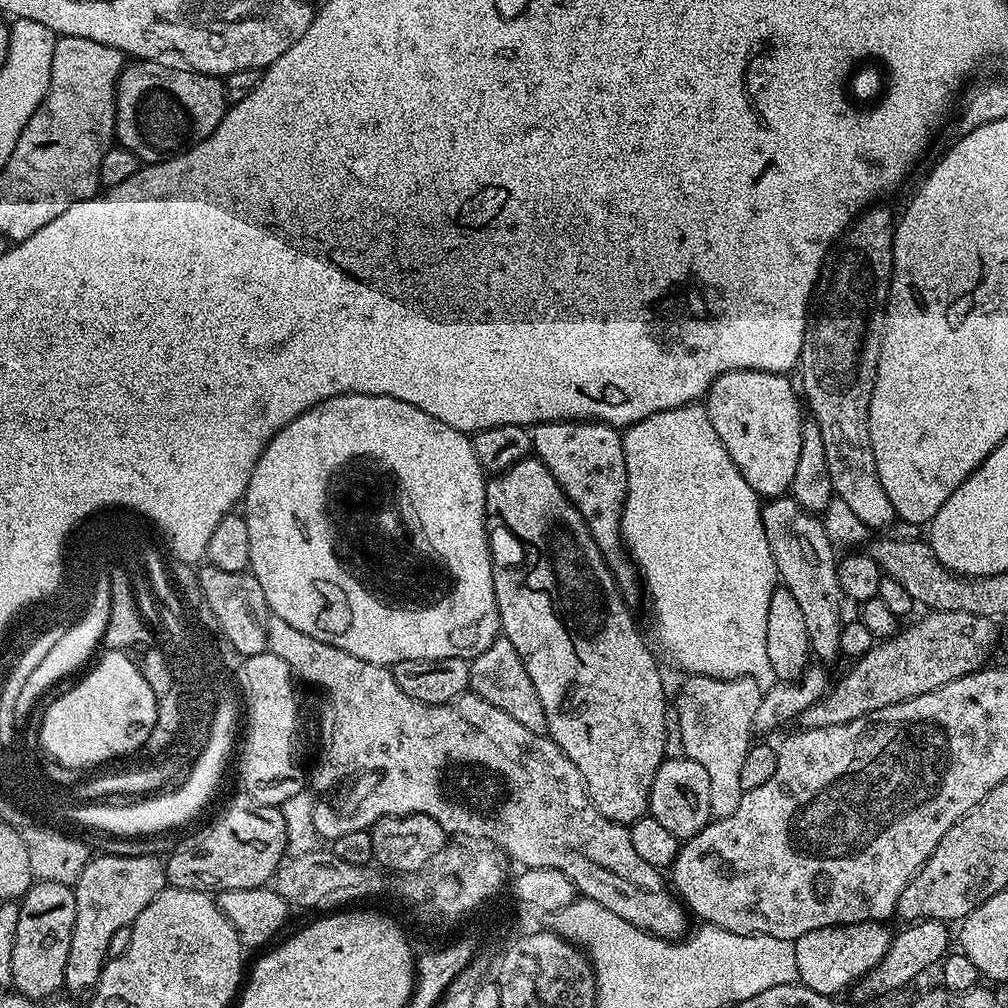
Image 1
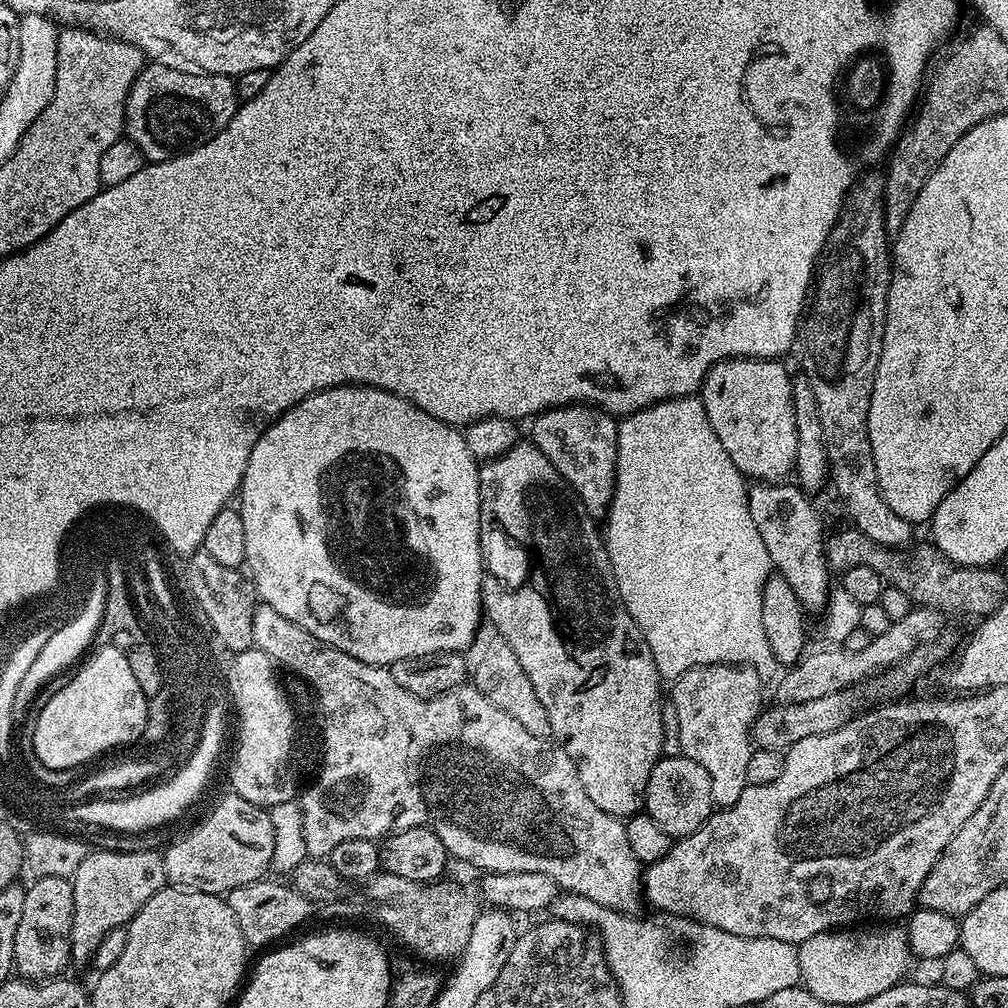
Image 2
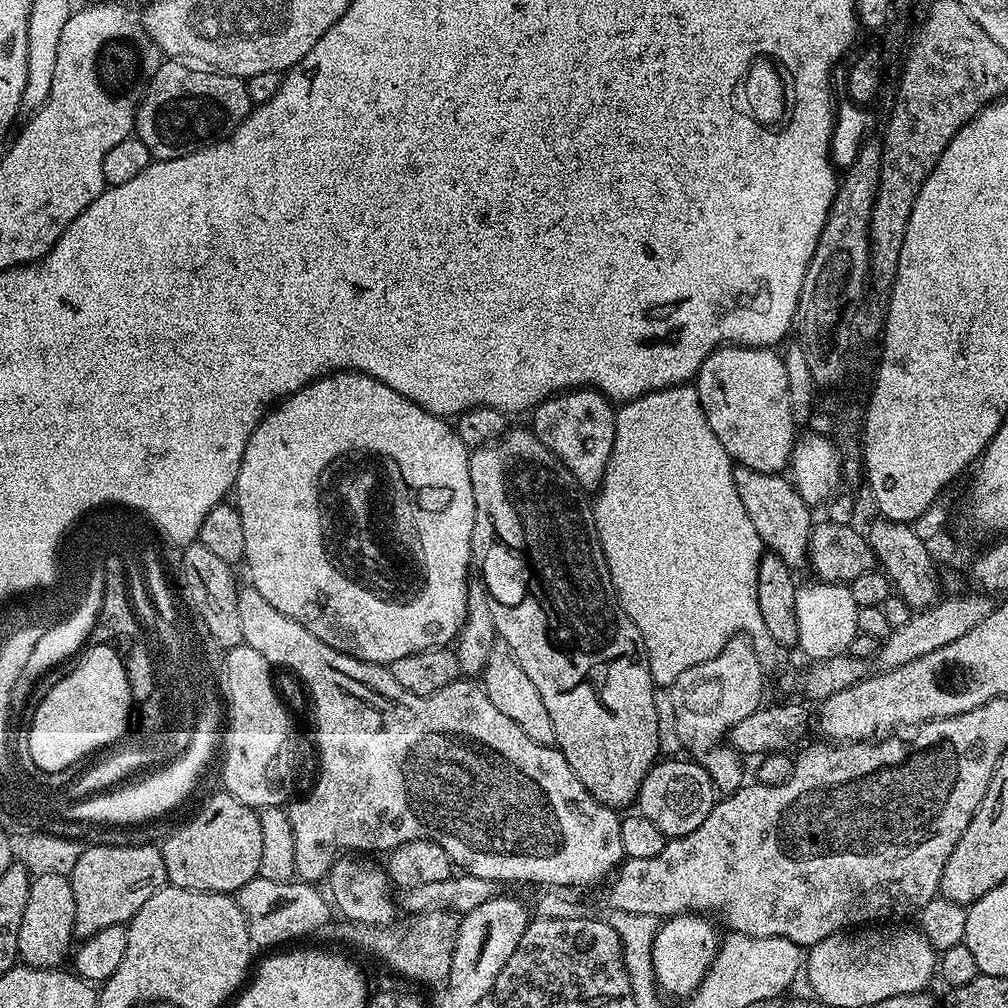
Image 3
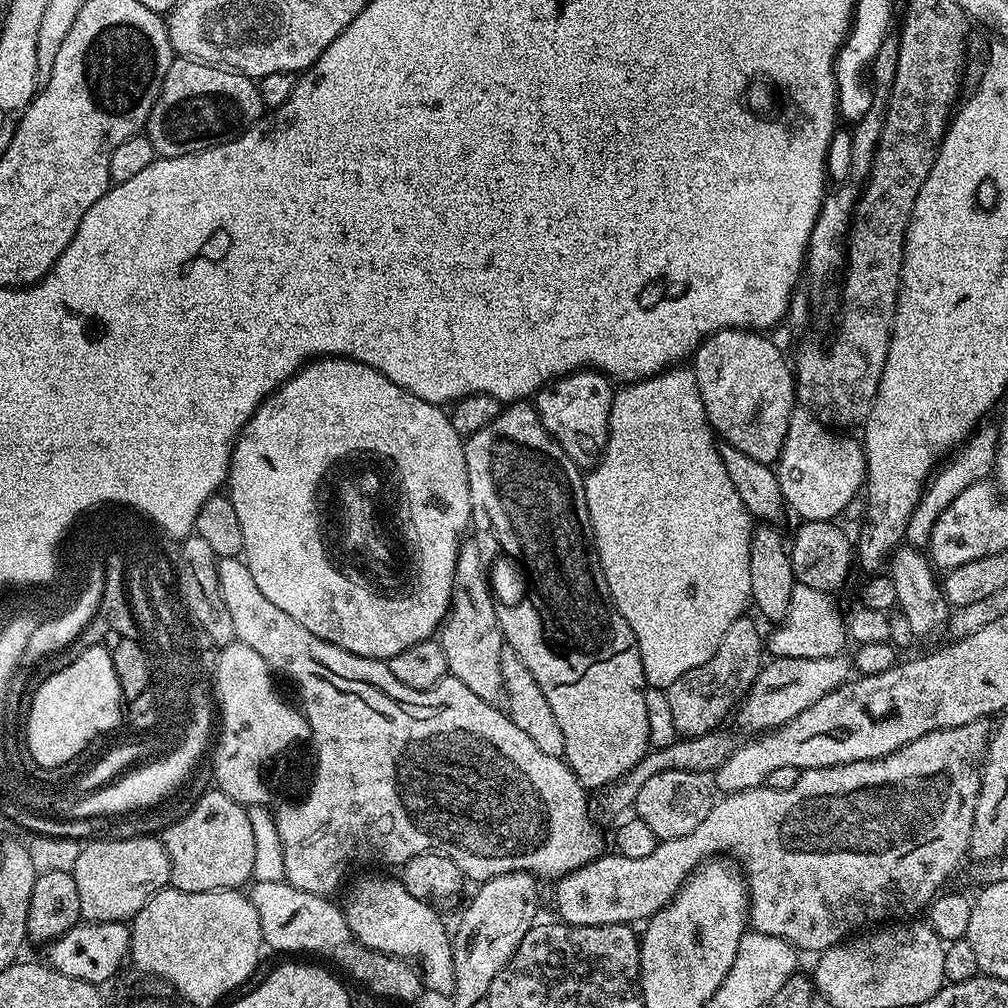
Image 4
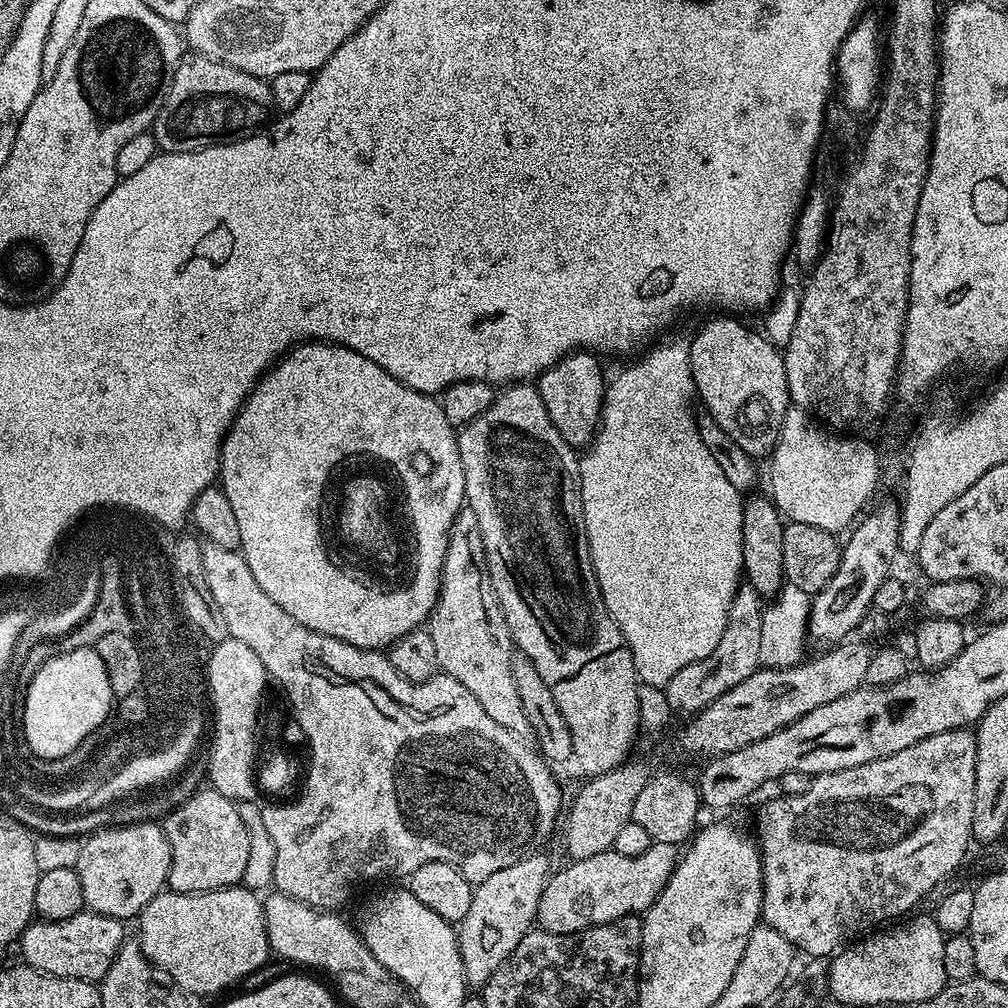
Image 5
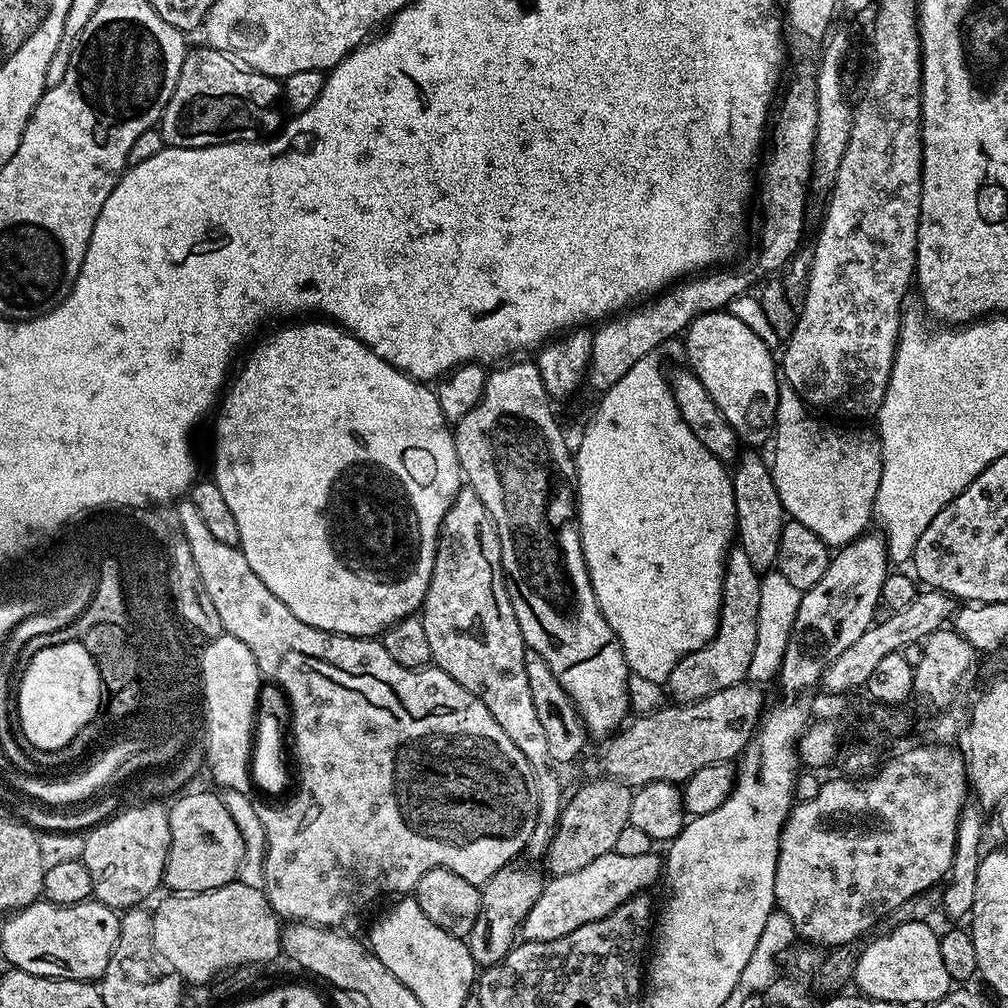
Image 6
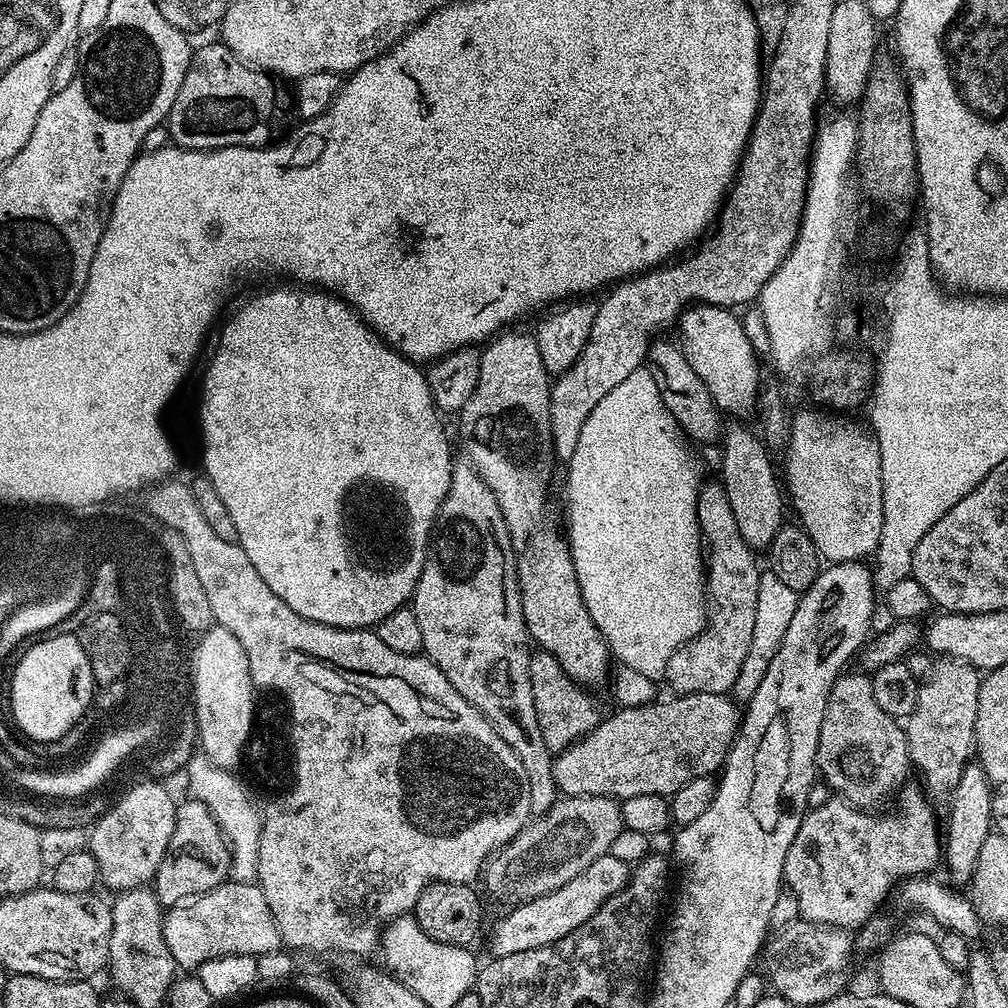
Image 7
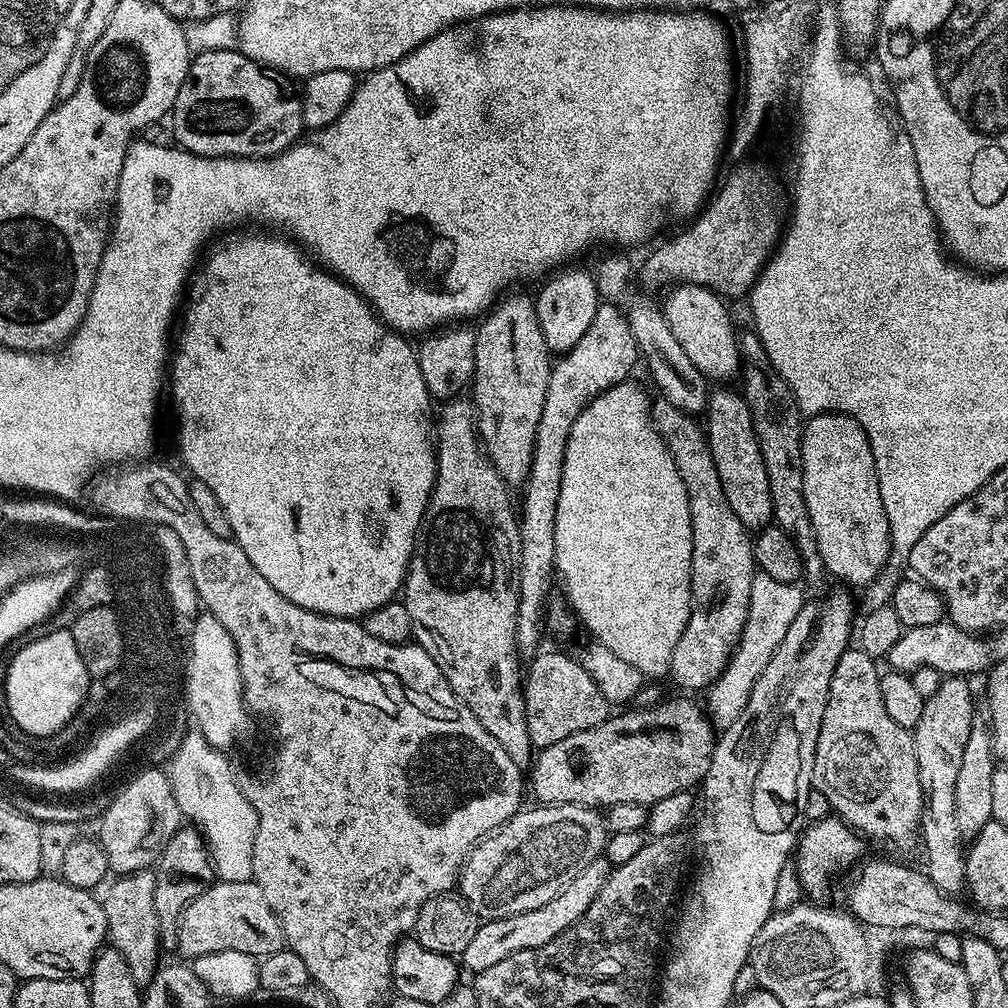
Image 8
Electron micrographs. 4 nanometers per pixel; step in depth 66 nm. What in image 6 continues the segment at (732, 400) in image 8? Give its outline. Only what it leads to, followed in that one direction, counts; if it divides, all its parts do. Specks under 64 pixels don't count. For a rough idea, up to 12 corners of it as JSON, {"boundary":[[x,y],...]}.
{"boundary":[[755,451],[731,473],[738,546],[775,569],[786,513]]}

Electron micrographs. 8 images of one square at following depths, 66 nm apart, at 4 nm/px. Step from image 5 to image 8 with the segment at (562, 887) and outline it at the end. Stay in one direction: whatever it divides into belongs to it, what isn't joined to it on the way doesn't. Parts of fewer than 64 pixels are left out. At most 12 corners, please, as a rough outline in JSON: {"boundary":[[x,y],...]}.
{"boundary":[[598,858],[546,906],[483,921],[463,967],[490,970],[574,926],[607,882]]}

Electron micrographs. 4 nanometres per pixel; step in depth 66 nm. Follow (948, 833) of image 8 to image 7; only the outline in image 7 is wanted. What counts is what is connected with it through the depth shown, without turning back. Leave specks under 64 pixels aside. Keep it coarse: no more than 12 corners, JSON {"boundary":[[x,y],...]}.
{"boundary":[[940,658],[906,721],[933,801],[973,759],[981,673]]}

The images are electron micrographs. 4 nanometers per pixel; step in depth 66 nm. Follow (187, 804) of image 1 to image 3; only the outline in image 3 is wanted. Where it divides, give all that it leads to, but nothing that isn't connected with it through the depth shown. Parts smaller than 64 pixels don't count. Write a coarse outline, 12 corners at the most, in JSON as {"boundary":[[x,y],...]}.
{"boundary":[[208,696],[198,739],[178,764],[137,784],[124,782],[69,818],[105,824],[158,820],[192,792],[222,720]]}

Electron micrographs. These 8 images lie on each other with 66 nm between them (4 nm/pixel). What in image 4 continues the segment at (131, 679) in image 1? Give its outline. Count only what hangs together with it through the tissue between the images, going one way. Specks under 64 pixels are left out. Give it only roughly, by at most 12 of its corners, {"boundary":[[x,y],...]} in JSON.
{"boundary":[[81,647],[32,692],[38,766],[122,724],[112,652]]}

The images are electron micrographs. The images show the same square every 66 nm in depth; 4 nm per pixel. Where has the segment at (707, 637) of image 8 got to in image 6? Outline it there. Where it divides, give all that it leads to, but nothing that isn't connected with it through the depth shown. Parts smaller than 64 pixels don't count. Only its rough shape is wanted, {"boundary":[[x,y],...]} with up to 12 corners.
{"boundary":[[739,548],[724,561],[714,638],[670,670],[692,704],[741,683],[758,642],[761,573]]}

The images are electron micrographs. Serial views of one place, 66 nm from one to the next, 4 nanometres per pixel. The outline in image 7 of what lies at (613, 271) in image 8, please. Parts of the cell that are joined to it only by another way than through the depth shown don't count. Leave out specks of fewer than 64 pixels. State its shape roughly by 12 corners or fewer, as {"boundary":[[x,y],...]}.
{"boundary":[[653,339],[646,360],[689,441],[726,427],[679,343]]}

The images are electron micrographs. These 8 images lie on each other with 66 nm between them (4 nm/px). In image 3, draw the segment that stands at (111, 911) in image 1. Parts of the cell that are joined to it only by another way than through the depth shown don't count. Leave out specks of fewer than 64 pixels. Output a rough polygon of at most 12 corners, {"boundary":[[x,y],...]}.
{"boundary":[[157,845],[85,847],[74,933],[127,925],[168,884]]}

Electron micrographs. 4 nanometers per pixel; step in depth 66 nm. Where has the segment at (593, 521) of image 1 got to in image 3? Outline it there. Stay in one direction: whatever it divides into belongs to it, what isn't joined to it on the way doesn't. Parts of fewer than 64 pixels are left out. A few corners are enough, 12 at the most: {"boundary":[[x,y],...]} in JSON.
{"boundary":[[573,388],[531,409],[530,430],[599,489],[616,408]]}

